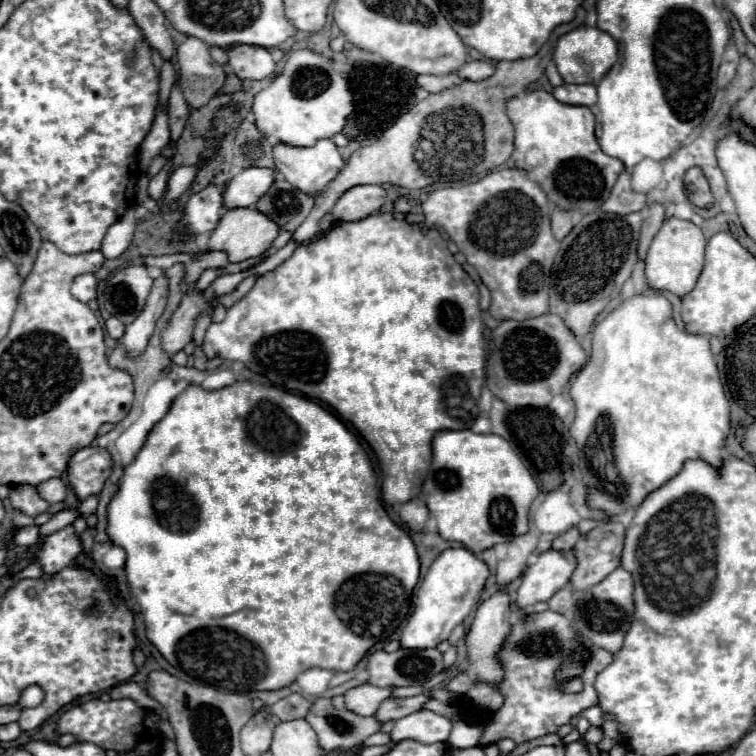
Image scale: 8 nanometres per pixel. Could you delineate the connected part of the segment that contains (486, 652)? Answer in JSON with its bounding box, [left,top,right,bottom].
[467,586,511,686]

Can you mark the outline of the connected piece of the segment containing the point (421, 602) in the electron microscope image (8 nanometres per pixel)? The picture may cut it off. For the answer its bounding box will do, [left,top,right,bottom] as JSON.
[399,548,489,650]

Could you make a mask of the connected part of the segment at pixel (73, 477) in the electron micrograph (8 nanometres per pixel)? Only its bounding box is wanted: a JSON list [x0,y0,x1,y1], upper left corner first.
[67,446,111,500]

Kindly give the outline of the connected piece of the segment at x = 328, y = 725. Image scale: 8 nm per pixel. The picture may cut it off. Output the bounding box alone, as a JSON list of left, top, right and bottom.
[305,698,381,752]

